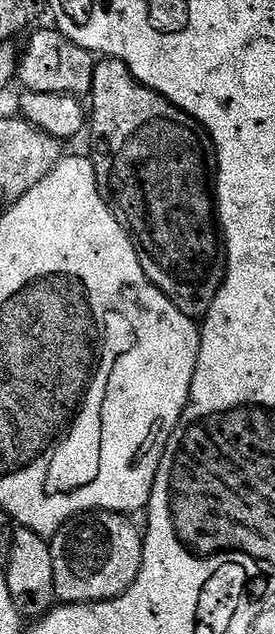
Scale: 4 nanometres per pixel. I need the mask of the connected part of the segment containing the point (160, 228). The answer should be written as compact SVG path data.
M117 57L97 60L90 100L90 160L102 199L113 201L122 214L142 263L142 271L146 271L150 283L154 283L160 293L165 293L182 311L182 315L203 319L224 281L226 268L226 253L214 212L214 193L210 188L214 165L210 160L204 129L189 113L135 81L126 63Z

